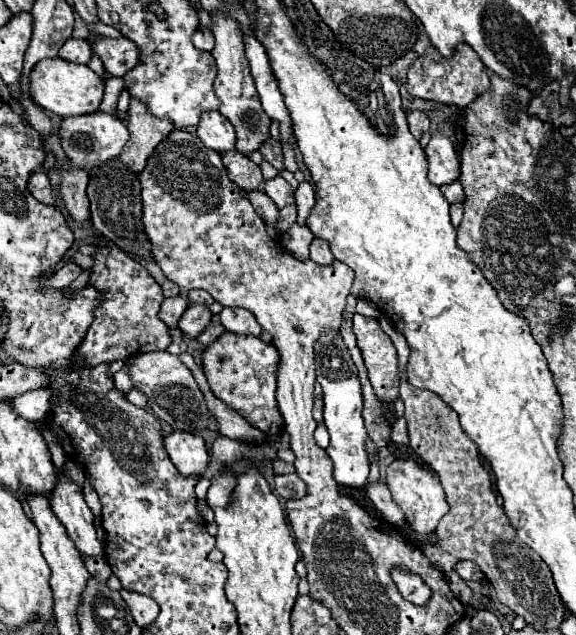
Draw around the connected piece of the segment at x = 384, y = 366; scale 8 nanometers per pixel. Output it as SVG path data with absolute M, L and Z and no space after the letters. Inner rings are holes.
M354 315L352 331L362 351L368 379L374 393L382 401L394 401L398 397L398 353L390 337L382 331L380 323L372 317Z

